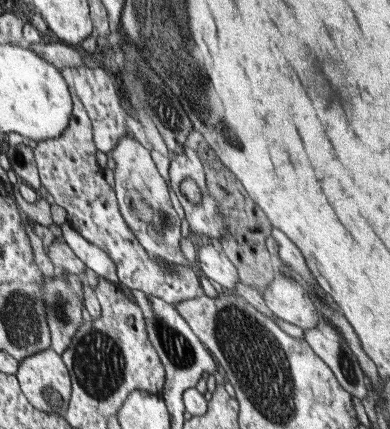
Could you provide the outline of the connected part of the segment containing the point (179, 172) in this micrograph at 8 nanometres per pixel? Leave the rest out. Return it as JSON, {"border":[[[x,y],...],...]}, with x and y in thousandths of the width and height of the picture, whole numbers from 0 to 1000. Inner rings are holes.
{"border":[[[472,336],[472,350],[462,359],[451,359],[436,378],[436,392],[431,392],[431,415],[436,415],[436,434],[456,462],[456,471],[467,476],[472,485],[472,508],[487,527],[487,550],[497,559],[528,559],[528,555],[544,555],[544,564],[554,569],[564,545],[579,541],[574,536],[574,522],[569,522],[569,508],[549,480],[549,462],[538,462],[538,452],[528,452],[528,443],[518,448],[523,434],[523,396],[518,396],[518,382],[508,373],[508,359],[497,345],[477,340]],[[462,415],[492,415],[503,424],[503,438],[513,443],[513,471],[508,476],[487,476],[472,452],[462,448]]]}

